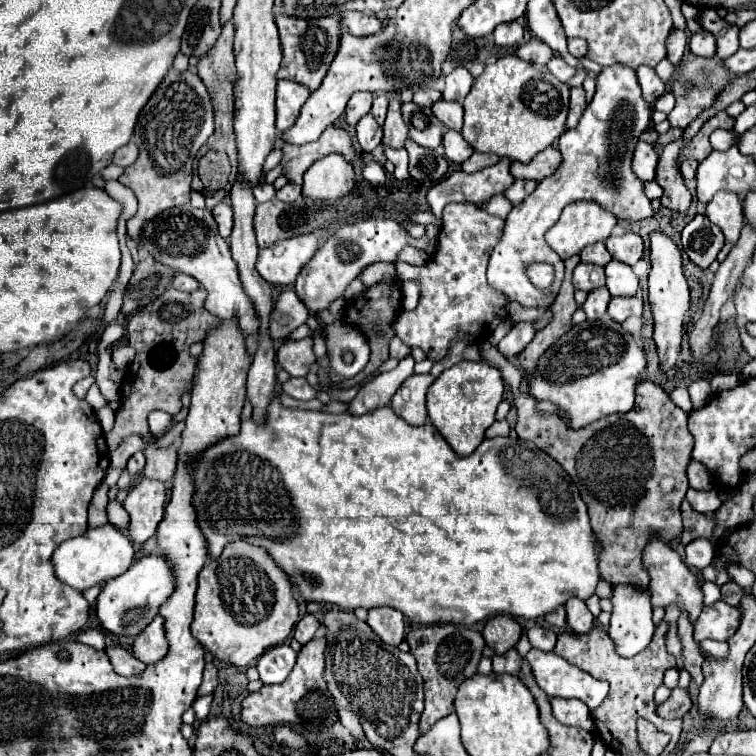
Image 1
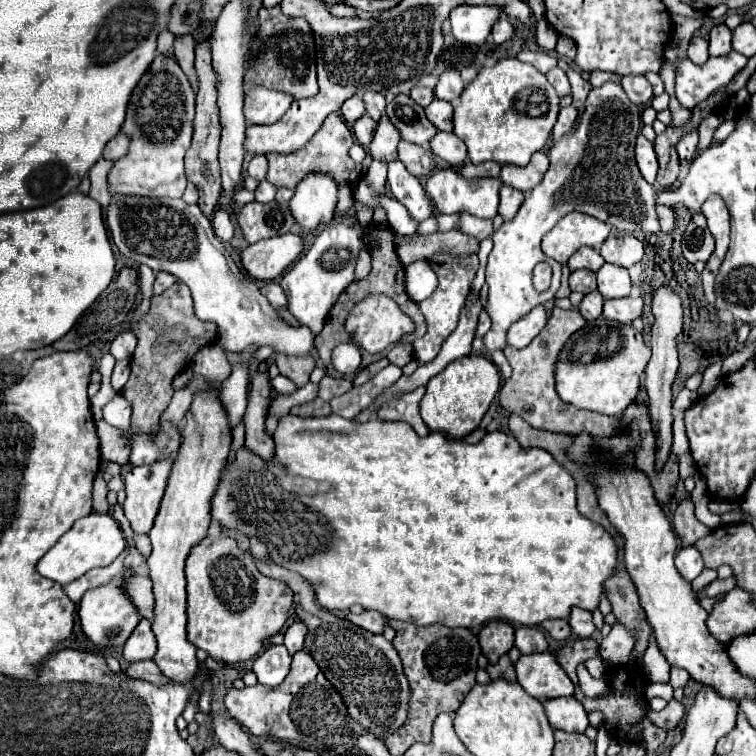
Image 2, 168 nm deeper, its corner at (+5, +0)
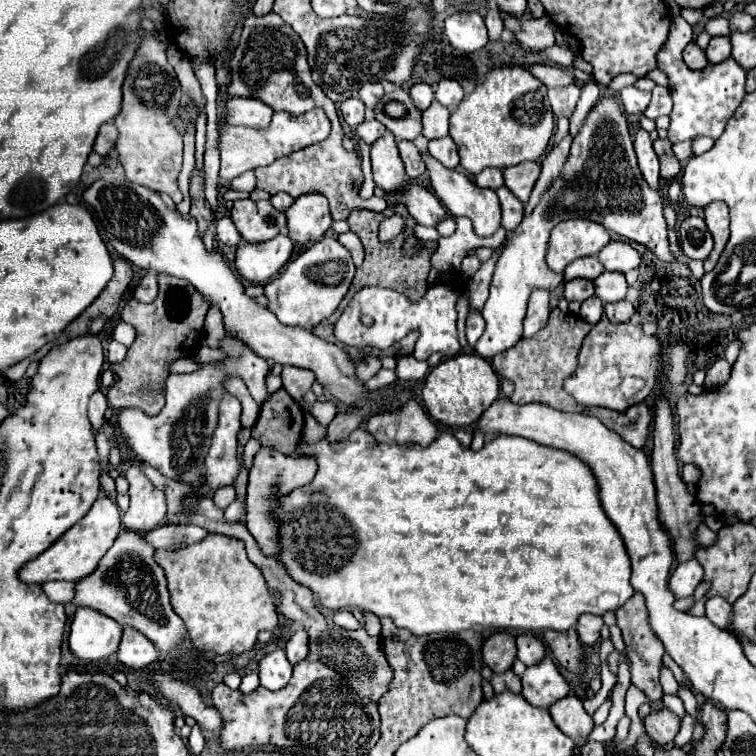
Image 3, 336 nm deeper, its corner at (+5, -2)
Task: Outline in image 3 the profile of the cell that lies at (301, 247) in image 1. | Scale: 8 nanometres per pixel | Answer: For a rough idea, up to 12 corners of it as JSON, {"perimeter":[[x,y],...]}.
{"perimeter":[[289,236],[237,248],[235,268],[263,284],[291,258]]}

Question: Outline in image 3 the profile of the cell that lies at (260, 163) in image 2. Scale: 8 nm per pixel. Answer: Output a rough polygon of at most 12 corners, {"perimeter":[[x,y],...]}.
{"perimeter":[[249,170],[231,182],[233,190],[253,192],[257,186],[255,172]]}

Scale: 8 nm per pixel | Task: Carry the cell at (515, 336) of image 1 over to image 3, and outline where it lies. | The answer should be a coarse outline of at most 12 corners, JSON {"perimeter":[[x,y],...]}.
{"perimeter":[[535,290],[523,320],[523,338],[535,336],[549,318],[549,292]]}

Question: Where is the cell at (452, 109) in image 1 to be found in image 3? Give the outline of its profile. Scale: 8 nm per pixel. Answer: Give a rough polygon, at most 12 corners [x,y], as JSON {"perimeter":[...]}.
{"perimeter":[[437,100],[423,112],[427,140],[449,134],[449,110]]}

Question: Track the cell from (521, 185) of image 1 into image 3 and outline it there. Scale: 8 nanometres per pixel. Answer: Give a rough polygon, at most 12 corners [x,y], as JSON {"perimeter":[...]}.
{"perimeter":[[505,186],[497,190],[503,220],[511,232],[525,214],[525,206]]}

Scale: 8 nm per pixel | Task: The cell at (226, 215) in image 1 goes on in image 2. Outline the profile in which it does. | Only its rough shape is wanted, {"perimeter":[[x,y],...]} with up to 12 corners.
{"perimeter":[[225,210],[213,216],[213,230],[217,238],[229,242],[235,224]]}

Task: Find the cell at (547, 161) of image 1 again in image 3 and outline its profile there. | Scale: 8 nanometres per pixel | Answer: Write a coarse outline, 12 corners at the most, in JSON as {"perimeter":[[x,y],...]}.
{"perimeter":[[541,164],[505,168],[505,186],[525,204],[541,174]]}

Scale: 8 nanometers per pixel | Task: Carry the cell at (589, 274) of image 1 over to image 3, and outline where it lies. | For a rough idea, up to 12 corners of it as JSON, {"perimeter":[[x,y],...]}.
{"perimeter":[[585,278],[565,282],[565,300],[583,302],[595,294]]}

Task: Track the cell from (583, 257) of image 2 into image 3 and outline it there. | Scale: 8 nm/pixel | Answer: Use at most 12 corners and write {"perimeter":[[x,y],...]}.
{"perimeter":[[597,256],[573,260],[565,280],[595,280],[603,266]]}

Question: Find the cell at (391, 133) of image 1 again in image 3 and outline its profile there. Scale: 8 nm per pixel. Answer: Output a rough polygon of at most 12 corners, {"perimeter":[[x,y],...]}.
{"perimeter":[[387,130],[371,146],[373,180],[397,192],[405,168]]}

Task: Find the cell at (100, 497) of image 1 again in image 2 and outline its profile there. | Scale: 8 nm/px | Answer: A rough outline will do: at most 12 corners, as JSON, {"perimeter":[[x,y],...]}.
{"perimeter":[[95,476],[93,510],[107,512],[107,482]]}

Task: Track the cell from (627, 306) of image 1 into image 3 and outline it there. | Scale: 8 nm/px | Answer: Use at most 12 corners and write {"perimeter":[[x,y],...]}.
{"perimeter":[[639,302],[605,304],[609,322],[629,322]]}

